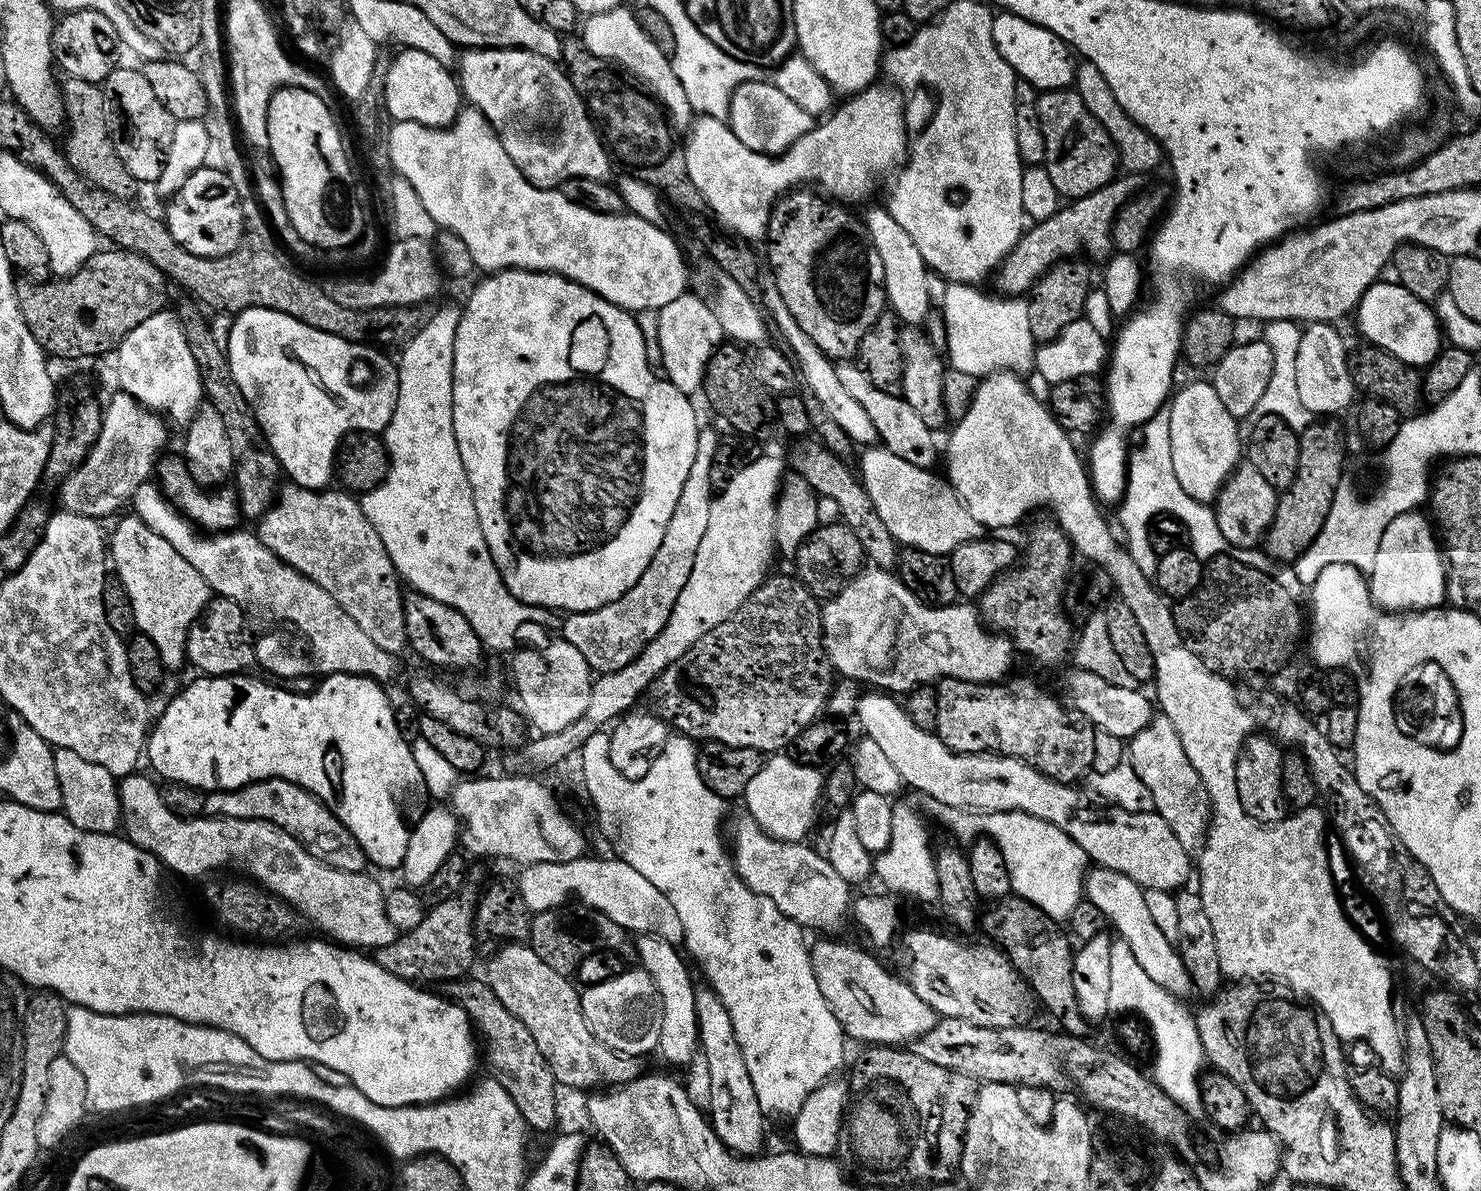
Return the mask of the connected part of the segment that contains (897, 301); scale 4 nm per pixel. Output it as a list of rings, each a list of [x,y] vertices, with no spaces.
[[[887,207],[872,208],[868,213],[863,213],[862,219],[865,228],[868,229],[872,245],[878,250],[878,258],[882,258],[887,307],[895,312],[905,325],[923,325],[930,309],[930,303],[928,303],[930,269],[924,263],[922,254],[918,254],[918,246],[914,246],[910,234],[906,234],[906,230],[902,230],[902,226],[898,226],[898,222],[894,222]]]

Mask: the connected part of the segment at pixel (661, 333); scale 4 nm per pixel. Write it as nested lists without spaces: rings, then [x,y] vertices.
[[[685,294],[679,296],[674,302],[666,302],[666,306],[658,309],[658,357],[663,375],[668,379],[679,392],[685,394],[699,393],[704,387],[704,375],[707,372],[707,366],[713,356],[721,347],[720,339],[725,339],[725,332],[714,314],[711,303],[707,299],[703,300],[700,296],[691,296]]]

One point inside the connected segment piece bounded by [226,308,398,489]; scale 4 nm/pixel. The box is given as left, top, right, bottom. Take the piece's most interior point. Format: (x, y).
(298, 380)

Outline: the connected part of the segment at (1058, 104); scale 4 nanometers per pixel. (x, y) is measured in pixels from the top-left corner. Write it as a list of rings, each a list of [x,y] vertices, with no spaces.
[[[1067,87],[1041,91],[1036,97],[1036,109],[1038,122],[1042,122],[1042,138],[1046,138],[1042,166],[1050,174],[1057,196],[1077,200],[1117,179],[1118,157],[1114,142],[1102,122],[1086,110],[1086,102],[1082,102],[1075,90]]]

